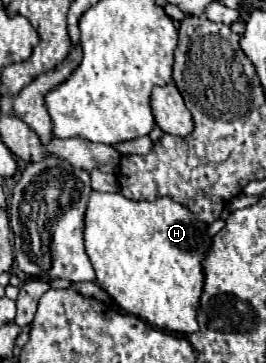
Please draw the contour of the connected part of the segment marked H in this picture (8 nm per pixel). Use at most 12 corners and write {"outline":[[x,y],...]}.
{"outline":[[93,191],[99,285],[157,329],[191,335],[213,243],[171,197]]}

